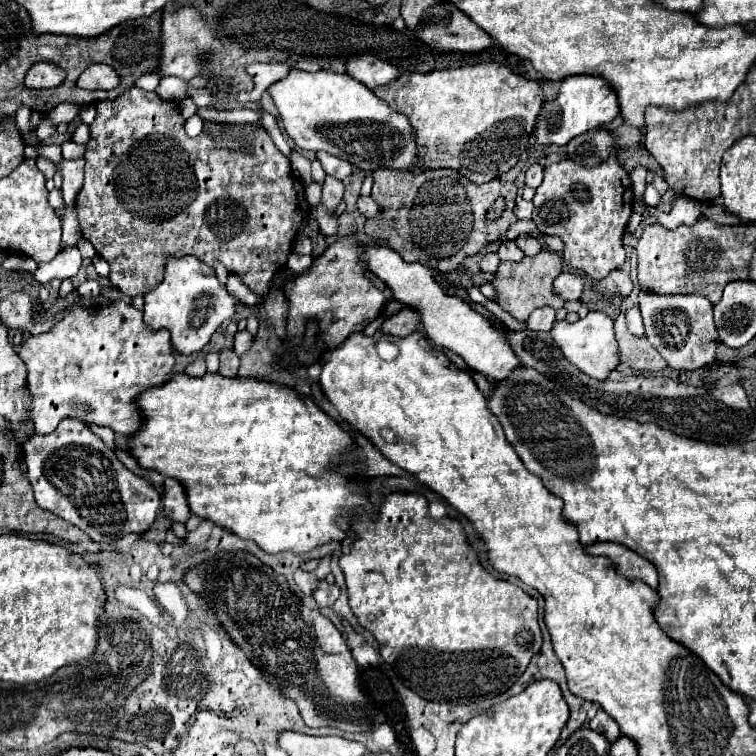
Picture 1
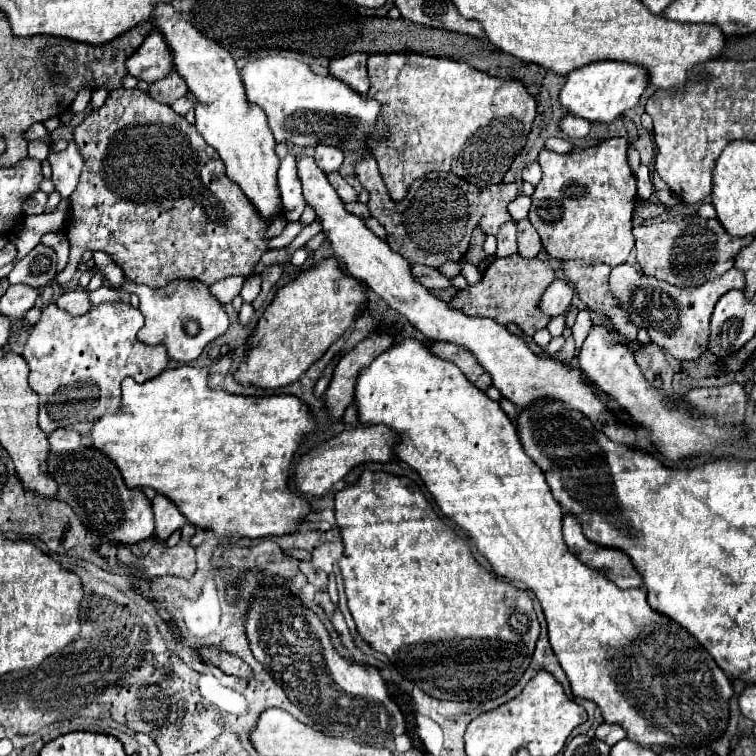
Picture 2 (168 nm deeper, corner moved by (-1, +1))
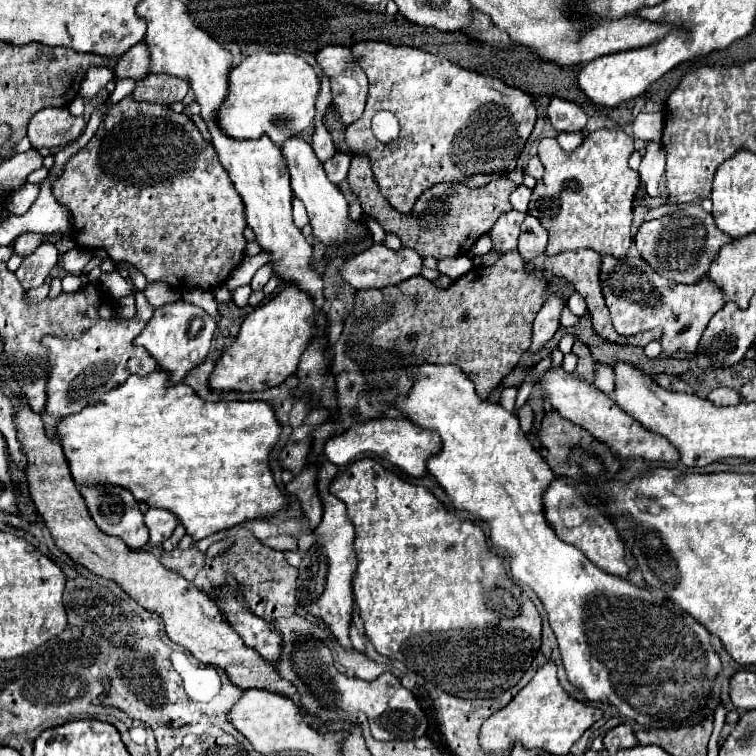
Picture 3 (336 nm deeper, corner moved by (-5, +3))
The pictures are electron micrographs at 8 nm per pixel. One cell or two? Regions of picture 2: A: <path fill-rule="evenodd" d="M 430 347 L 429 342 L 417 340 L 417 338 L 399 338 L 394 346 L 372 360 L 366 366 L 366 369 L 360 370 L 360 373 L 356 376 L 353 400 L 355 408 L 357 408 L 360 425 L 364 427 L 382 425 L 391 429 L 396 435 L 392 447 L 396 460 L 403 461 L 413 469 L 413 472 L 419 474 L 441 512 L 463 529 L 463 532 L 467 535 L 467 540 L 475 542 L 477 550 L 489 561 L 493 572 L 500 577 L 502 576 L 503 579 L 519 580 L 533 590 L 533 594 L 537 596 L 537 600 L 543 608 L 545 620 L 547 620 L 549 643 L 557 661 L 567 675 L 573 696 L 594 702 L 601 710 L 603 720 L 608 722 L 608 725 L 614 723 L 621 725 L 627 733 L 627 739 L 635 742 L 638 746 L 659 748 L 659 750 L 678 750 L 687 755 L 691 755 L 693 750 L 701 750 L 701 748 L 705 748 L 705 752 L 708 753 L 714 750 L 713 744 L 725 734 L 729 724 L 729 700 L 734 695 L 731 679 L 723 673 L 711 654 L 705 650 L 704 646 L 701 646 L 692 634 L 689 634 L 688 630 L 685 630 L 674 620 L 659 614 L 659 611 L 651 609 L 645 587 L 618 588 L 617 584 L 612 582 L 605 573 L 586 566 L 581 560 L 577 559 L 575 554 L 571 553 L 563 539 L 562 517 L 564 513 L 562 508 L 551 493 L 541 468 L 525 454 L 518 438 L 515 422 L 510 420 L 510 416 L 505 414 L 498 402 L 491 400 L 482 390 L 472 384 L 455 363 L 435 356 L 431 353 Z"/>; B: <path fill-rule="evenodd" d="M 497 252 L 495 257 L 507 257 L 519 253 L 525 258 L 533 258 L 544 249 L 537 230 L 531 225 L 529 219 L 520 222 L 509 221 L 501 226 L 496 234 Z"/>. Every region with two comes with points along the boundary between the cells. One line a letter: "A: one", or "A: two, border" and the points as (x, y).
A: one
B: two, border (516, 223), (515, 238), (518, 252)

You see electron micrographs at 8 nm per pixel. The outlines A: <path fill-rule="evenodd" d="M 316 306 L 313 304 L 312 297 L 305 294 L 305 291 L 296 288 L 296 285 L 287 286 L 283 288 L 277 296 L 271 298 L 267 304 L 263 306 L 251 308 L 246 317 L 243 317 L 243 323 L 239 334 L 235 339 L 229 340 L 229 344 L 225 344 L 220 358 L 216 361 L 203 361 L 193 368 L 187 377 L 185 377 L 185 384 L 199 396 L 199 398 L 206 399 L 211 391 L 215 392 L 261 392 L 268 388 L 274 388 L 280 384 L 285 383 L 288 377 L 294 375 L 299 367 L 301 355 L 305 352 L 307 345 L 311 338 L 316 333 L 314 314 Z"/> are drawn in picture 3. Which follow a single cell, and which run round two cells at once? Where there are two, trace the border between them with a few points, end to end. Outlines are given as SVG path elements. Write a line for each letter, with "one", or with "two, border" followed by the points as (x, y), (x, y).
A: two, border (216, 361), (208, 376), (208, 387), (211, 390)

